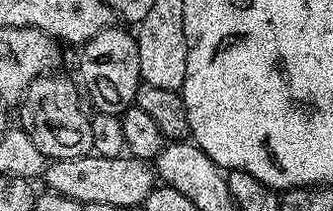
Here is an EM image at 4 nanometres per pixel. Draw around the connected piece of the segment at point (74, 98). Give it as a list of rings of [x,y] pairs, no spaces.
[[[53,71],[30,82],[24,90],[22,100],[19,102],[20,121],[19,128],[24,129],[30,142],[38,147],[48,161],[61,161],[62,159],[78,159],[87,157],[93,152],[93,132],[91,130],[92,118],[80,106],[82,93],[77,82],[68,77],[59,77],[59,72]]]

